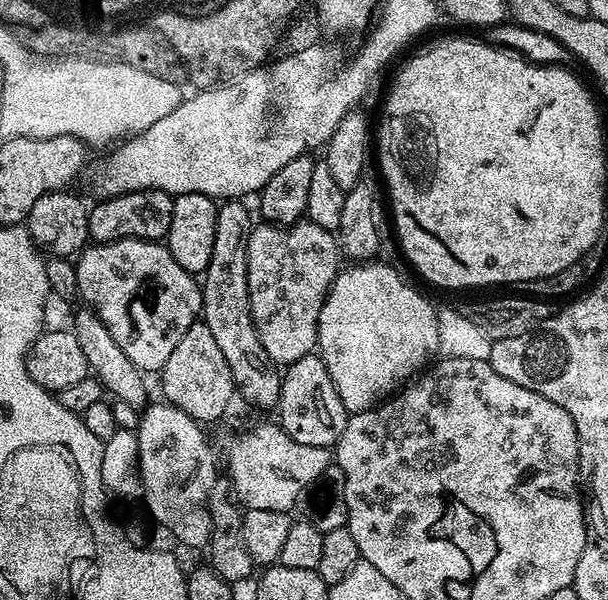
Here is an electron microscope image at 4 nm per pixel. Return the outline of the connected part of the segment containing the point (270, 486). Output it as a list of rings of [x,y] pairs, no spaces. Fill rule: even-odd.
[[[271,423],[252,426],[227,447],[224,473],[230,476],[229,488],[232,493],[234,488],[233,496],[246,509],[290,513],[297,506],[298,497],[308,483],[312,483],[312,479],[316,479],[331,463],[330,449],[296,443],[296,439],[289,437],[281,425]]]

